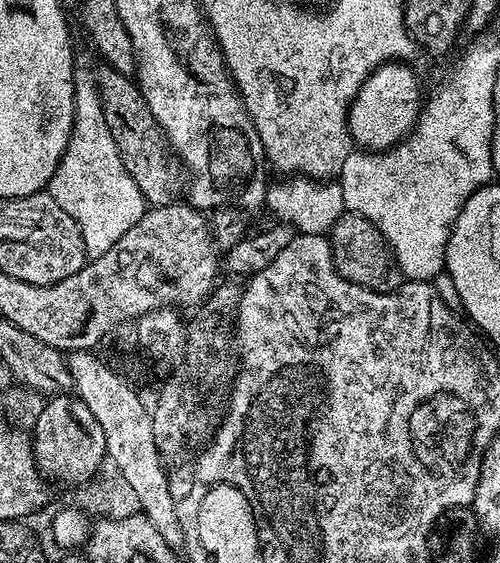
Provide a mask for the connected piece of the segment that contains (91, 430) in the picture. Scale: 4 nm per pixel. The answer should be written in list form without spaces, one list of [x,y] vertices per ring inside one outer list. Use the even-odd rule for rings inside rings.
[[[52,396],[48,398],[35,427],[30,430],[36,469],[45,479],[56,482],[84,484],[93,479],[106,457],[106,437],[98,419],[77,396]]]

